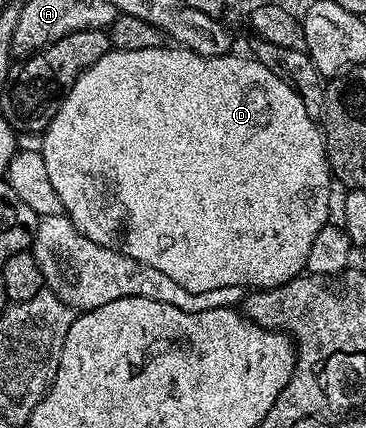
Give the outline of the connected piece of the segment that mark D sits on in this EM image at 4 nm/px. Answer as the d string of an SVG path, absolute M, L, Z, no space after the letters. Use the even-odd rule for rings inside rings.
M159 47L124 51L113 48L94 63L70 87L58 115L43 132L45 171L58 193L64 212L86 235L107 249L118 251L143 265L163 271L186 291L211 291L214 287L243 285L249 290L276 289L301 276L307 270L310 247L318 231L329 224L328 208L332 205L334 178L324 150L324 135L317 118L311 117L302 99L270 67L262 67L251 56L200 57L189 49Z

